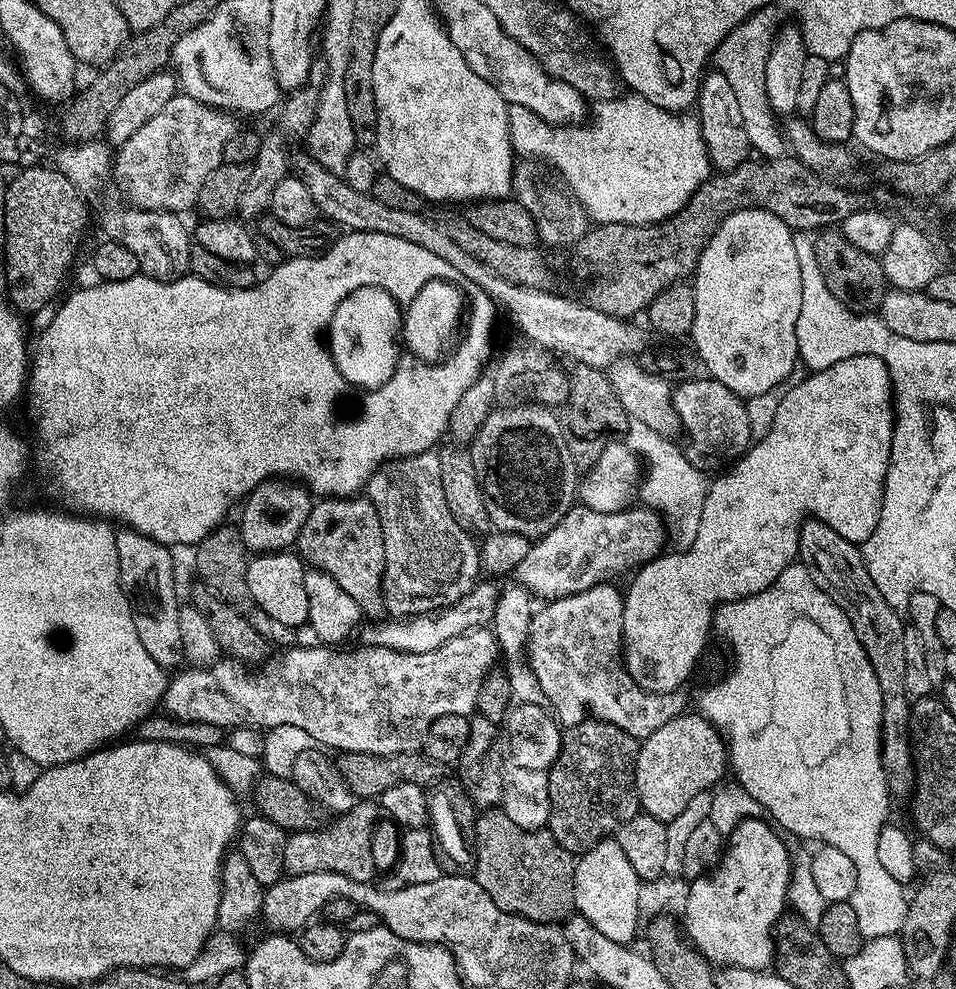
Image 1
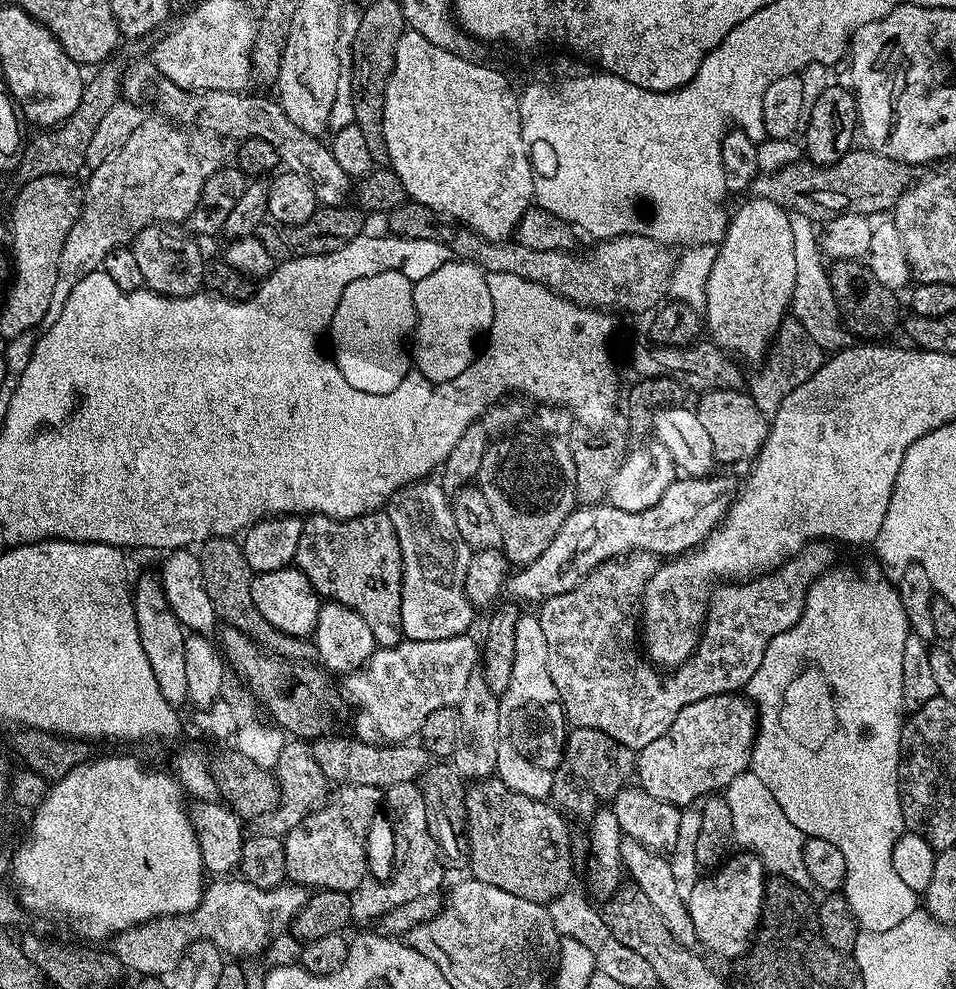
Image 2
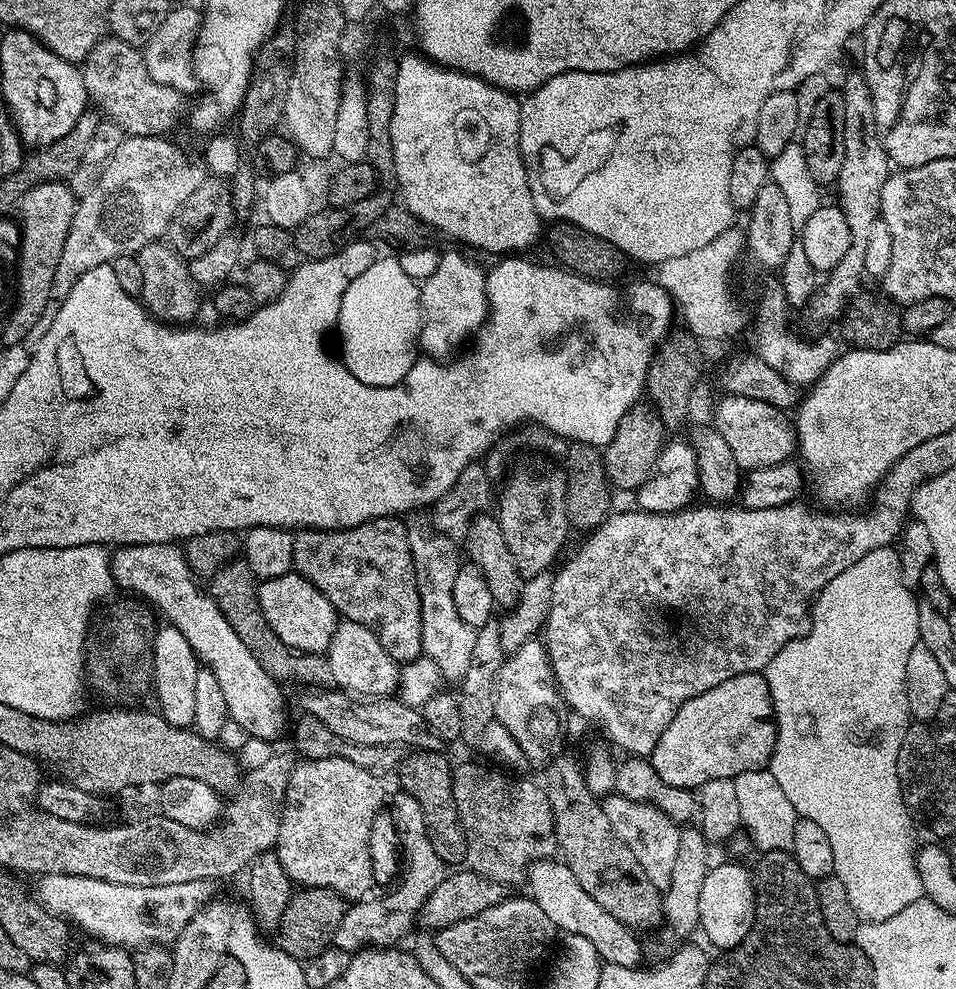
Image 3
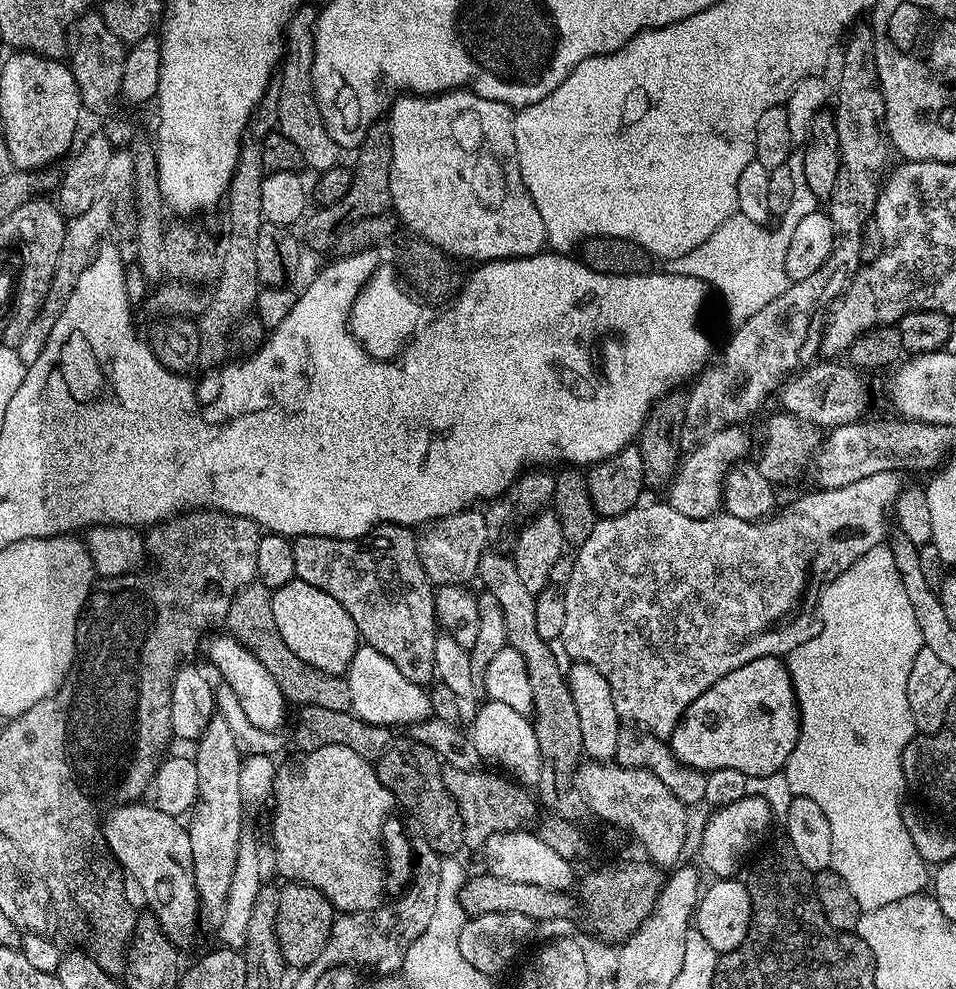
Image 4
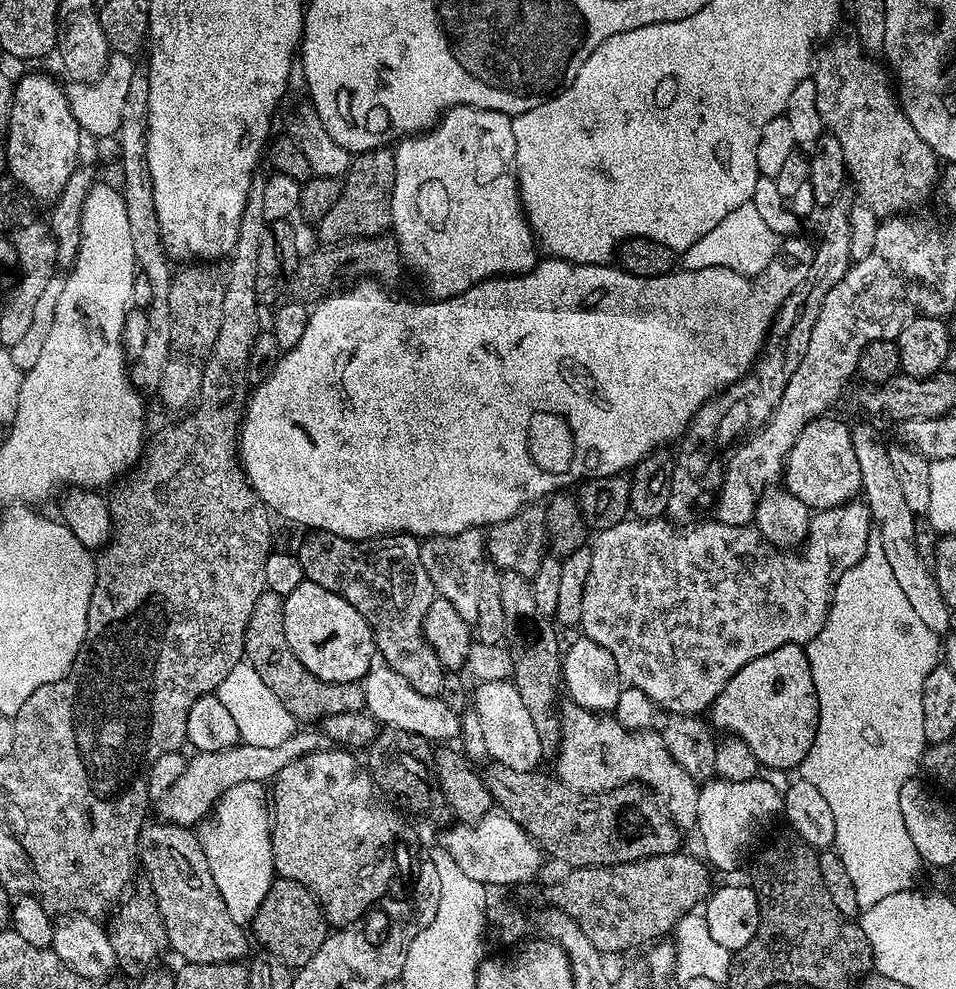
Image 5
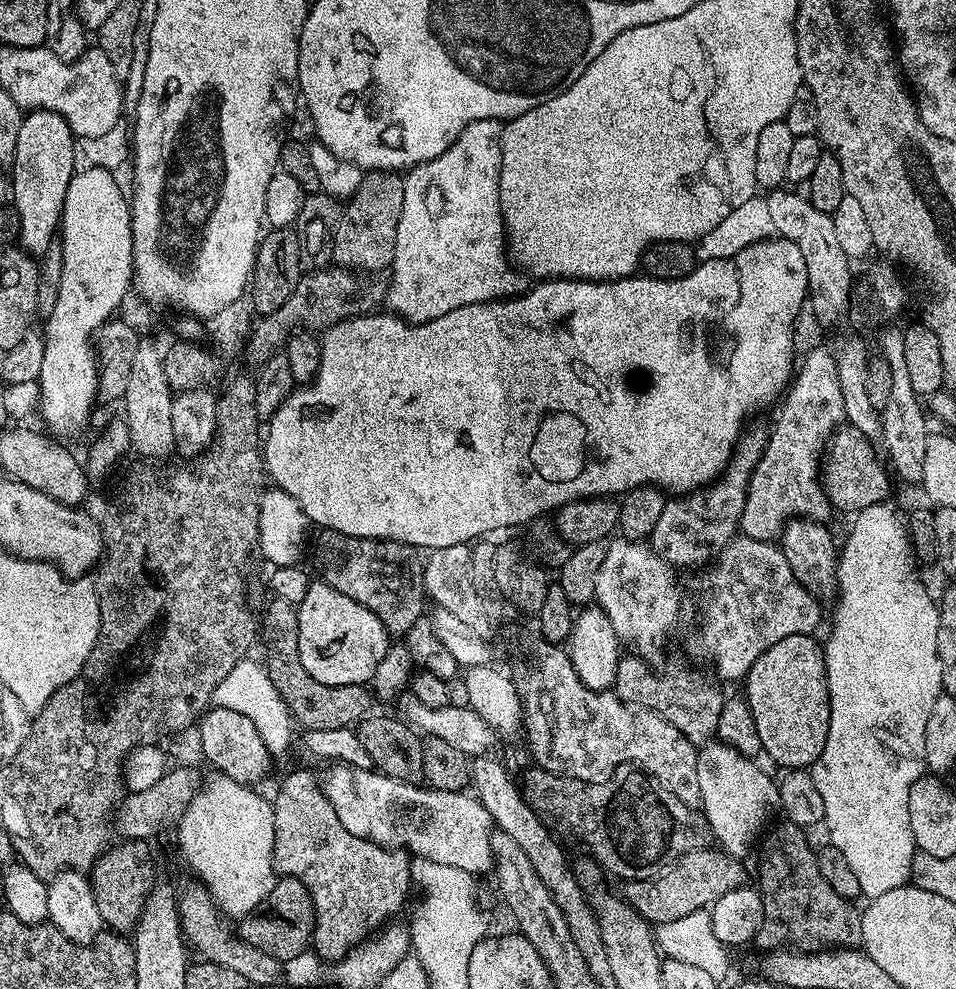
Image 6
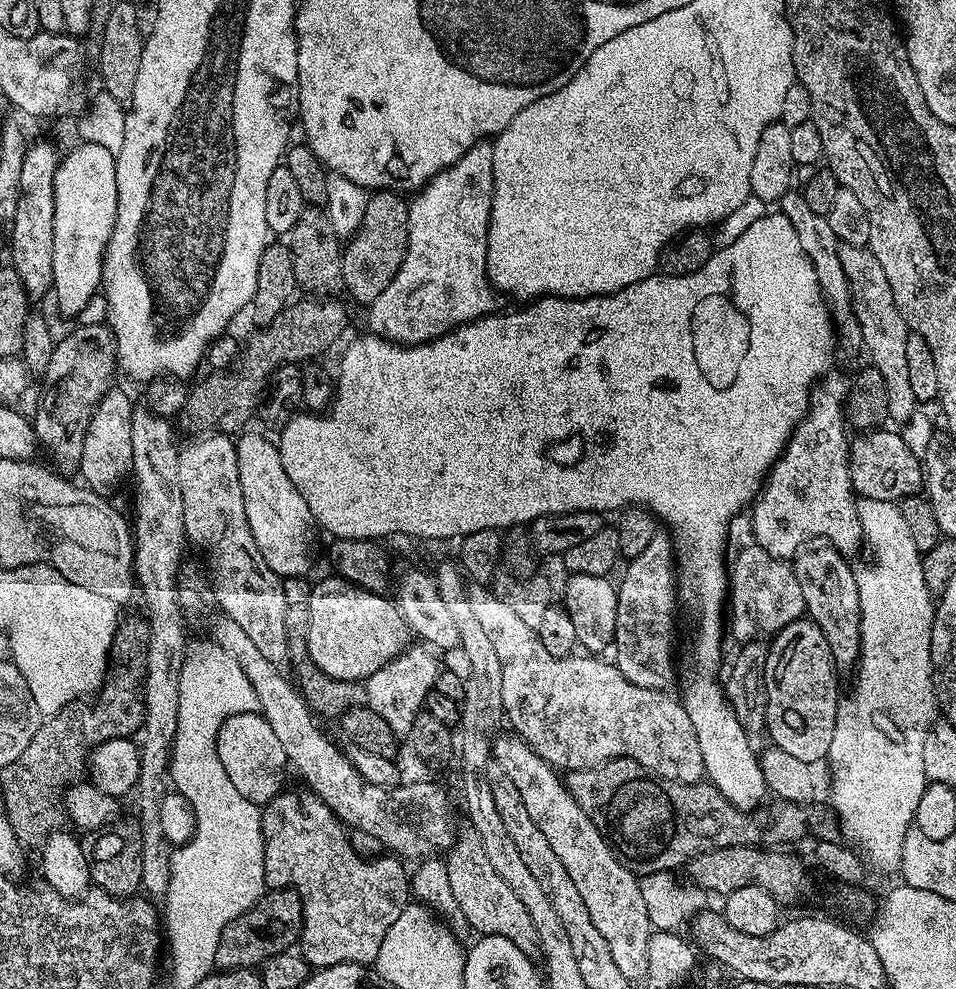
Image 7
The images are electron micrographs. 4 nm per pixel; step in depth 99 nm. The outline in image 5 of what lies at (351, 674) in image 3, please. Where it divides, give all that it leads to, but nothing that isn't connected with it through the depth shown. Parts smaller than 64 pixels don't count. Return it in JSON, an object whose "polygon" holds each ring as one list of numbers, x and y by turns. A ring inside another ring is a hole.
{"polygon":[[374,666,362,681,364,685,364,706,367,712,381,725,410,730,429,742,452,742,460,735,460,716,446,706,439,696,418,694,402,674,387,666]]}

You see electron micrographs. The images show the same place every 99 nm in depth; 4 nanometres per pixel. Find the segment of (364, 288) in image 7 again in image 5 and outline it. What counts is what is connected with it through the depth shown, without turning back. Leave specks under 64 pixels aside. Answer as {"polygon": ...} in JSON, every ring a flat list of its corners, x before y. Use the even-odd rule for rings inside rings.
{"polygon":[[388,146,353,155,352,165,342,177,344,185,338,202,334,202,318,222,321,245,331,246,361,236,378,236,391,229,395,165,396,153]]}

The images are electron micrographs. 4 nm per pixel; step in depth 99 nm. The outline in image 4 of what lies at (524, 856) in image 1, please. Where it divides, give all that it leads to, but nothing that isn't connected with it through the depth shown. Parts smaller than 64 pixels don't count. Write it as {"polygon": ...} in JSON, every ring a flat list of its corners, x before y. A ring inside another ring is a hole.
{"polygon":[[444,768,442,782,446,782,446,790,450,790,450,798,458,802,458,814,462,814,464,827,464,843,470,849,483,849,489,838,499,832,519,832,527,829,532,819,535,821,538,800,532,796,527,787,513,782,507,775,496,770,456,770]]}

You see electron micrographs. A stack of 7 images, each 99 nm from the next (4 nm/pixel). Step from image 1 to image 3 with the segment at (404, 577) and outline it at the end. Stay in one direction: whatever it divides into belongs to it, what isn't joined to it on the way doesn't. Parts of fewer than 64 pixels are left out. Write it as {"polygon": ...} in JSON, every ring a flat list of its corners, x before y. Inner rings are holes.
{"polygon":[[413,513,407,519,406,526,422,610,423,655,429,660,434,660,441,677,454,684,463,679,467,667,470,666,470,657,474,654,474,641,477,637,475,629,467,626,455,609,454,580,462,557,455,546,457,543,444,533,437,532,427,515]]}

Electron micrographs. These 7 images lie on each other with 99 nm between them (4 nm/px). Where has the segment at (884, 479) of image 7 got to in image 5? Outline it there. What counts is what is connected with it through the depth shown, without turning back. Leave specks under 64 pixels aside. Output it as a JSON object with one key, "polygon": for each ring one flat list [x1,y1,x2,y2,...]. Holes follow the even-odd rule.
{"polygon":[[825,414,816,420,811,420,798,434,798,438,788,451,788,457,784,460,783,487,794,498,798,498,810,510,821,508,833,508,839,504,846,504,857,499,861,491,862,470,858,466,858,454,854,454,854,442,852,441,852,429,846,423,835,420,832,414]]}

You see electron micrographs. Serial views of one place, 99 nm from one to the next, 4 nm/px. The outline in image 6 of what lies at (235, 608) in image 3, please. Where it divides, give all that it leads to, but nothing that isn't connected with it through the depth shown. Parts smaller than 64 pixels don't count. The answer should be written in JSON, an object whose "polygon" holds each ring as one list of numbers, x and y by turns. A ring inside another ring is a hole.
{"polygon":[[269,599,268,609,262,612,262,640,268,643,266,667,274,686,288,704,293,721,304,730,342,730,352,728,373,711,374,696,365,685,326,686,318,678,310,678,298,654,297,605]]}

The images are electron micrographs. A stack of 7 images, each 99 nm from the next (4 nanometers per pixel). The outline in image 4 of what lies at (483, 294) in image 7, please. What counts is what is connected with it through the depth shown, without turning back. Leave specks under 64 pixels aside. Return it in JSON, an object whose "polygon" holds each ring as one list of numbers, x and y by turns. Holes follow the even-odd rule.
{"polygon":[[457,90,455,92,442,92,435,96,418,96,415,94,401,95,399,98,391,101,390,116,391,112,392,120,390,119,390,127,392,129,392,165,390,166,390,194,392,195,392,208,399,219,399,223,403,225,409,233,415,234,421,240,428,240,429,243,436,247,440,247,449,257,455,258,455,256,457,256,460,260,476,260,472,262,483,262,486,260,517,260,518,258,526,258,527,256,537,256,539,252,545,251,548,243,546,226,542,222,542,214,538,214,538,206,534,206,534,198,530,198,530,194,522,182,522,174,520,173,520,167,518,166,518,150,514,146,514,130,512,129,514,126,514,110,509,106,509,104,494,102,490,98,482,98,473,92]]}

